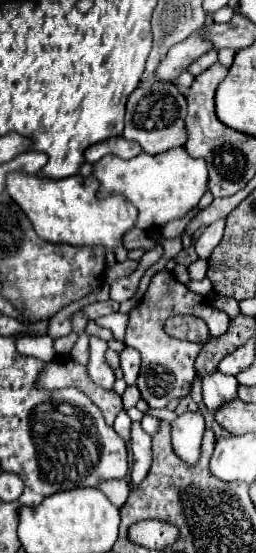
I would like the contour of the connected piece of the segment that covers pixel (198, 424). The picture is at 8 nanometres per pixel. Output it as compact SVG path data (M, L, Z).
M185 412L171 422L171 440L177 456L187 464L199 460L199 446L205 432L205 420L201 412Z

